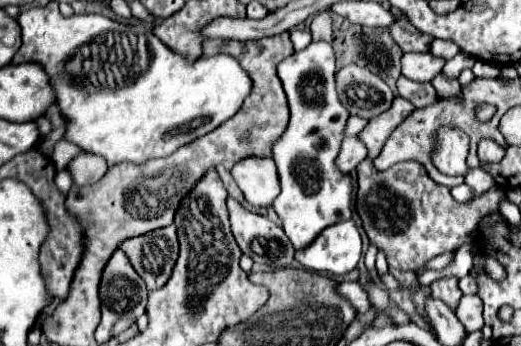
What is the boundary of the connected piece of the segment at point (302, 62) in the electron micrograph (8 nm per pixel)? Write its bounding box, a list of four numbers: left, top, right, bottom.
[271,42,353,246]

